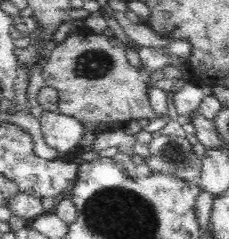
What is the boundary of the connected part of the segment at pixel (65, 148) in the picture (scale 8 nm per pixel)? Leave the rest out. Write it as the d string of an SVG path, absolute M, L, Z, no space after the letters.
M44 110L38 120L45 143L59 151L60 157L65 161L73 161L74 157L79 155L76 146L83 137L80 122L75 117L49 110Z

